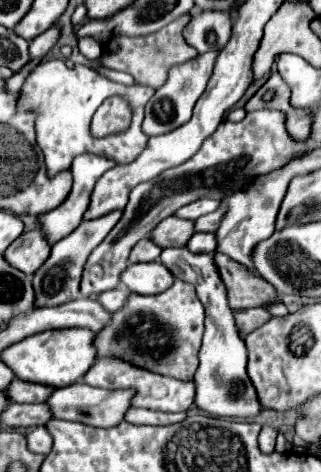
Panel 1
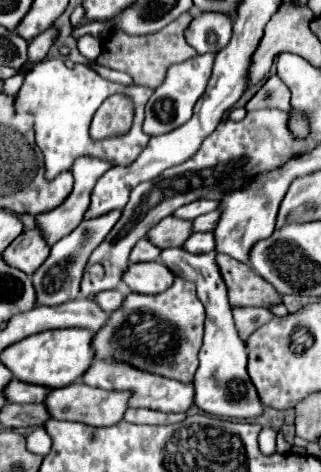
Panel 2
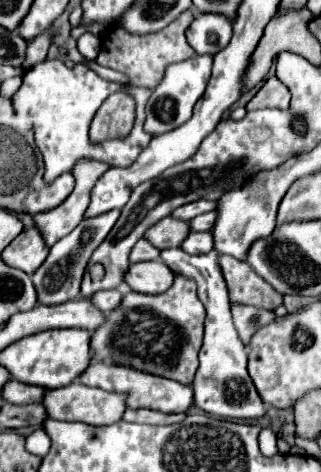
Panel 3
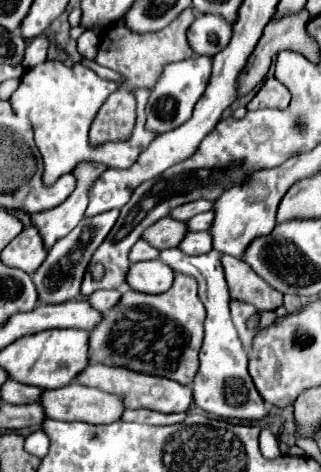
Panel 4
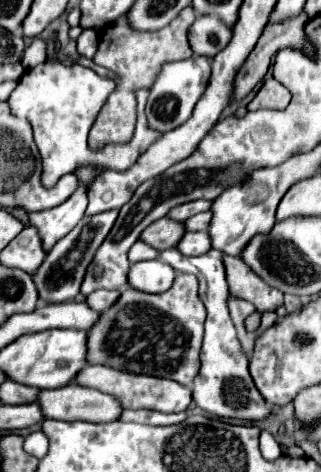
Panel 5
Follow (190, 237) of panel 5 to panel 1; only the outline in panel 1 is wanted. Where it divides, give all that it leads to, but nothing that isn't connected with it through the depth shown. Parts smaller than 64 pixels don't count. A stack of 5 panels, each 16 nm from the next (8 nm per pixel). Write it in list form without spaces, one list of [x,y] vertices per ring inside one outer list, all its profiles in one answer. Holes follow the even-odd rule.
[[[196,232],[196,234],[192,234],[192,240],[188,240],[186,248],[190,252],[194,252],[194,254],[198,254],[198,252],[214,252],[216,250],[216,238],[212,234]]]

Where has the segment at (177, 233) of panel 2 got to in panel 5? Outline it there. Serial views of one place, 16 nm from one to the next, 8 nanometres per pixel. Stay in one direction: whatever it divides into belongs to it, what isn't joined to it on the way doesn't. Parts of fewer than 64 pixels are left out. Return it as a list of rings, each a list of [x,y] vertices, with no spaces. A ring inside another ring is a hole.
[[[160,218],[156,222],[152,222],[142,234],[140,240],[144,240],[148,246],[156,248],[156,250],[166,250],[166,248],[174,248],[178,244],[178,240],[184,234],[184,224],[182,222],[174,222],[170,218]]]

